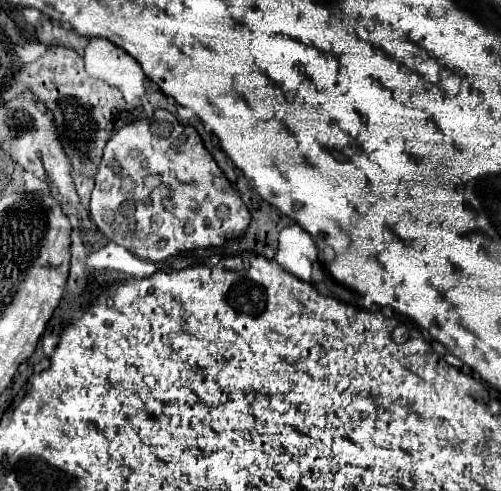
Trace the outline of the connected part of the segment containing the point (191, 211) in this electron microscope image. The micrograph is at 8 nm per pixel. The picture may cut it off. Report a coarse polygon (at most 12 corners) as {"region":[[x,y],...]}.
{"region":[[169,111],[119,129],[91,219],[149,261],[225,247],[251,213]]}

